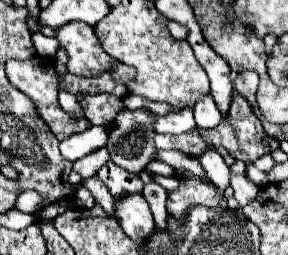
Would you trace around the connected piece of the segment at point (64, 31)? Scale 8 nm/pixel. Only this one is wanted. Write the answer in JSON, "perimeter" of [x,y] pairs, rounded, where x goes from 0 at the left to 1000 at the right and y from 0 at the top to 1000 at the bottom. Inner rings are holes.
{"perimeter":[[[240,86],[191,118],[198,165],[226,188],[240,235],[233,275],[267,298],[344,298],[365,275],[392,275],[406,322],[441,329],[469,298],[469,267],[399,243],[358,204],[323,110],[295,86]]]}

